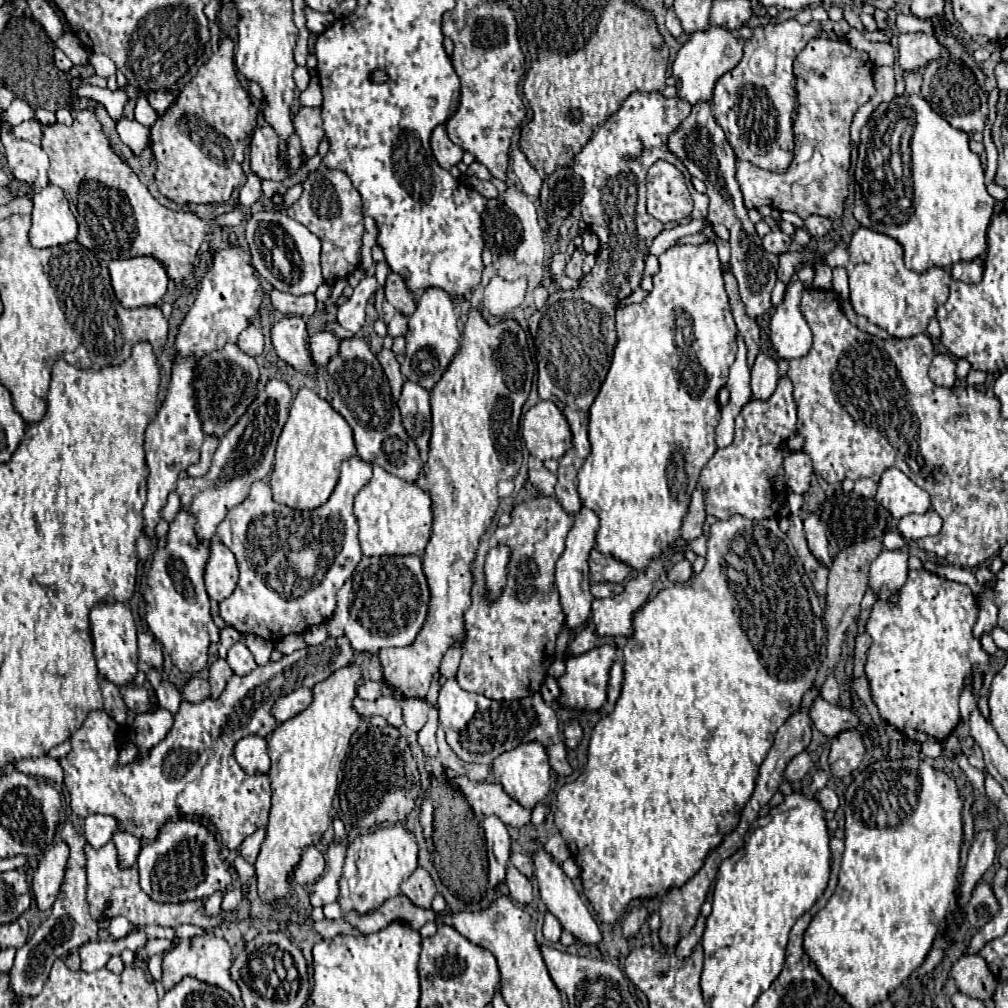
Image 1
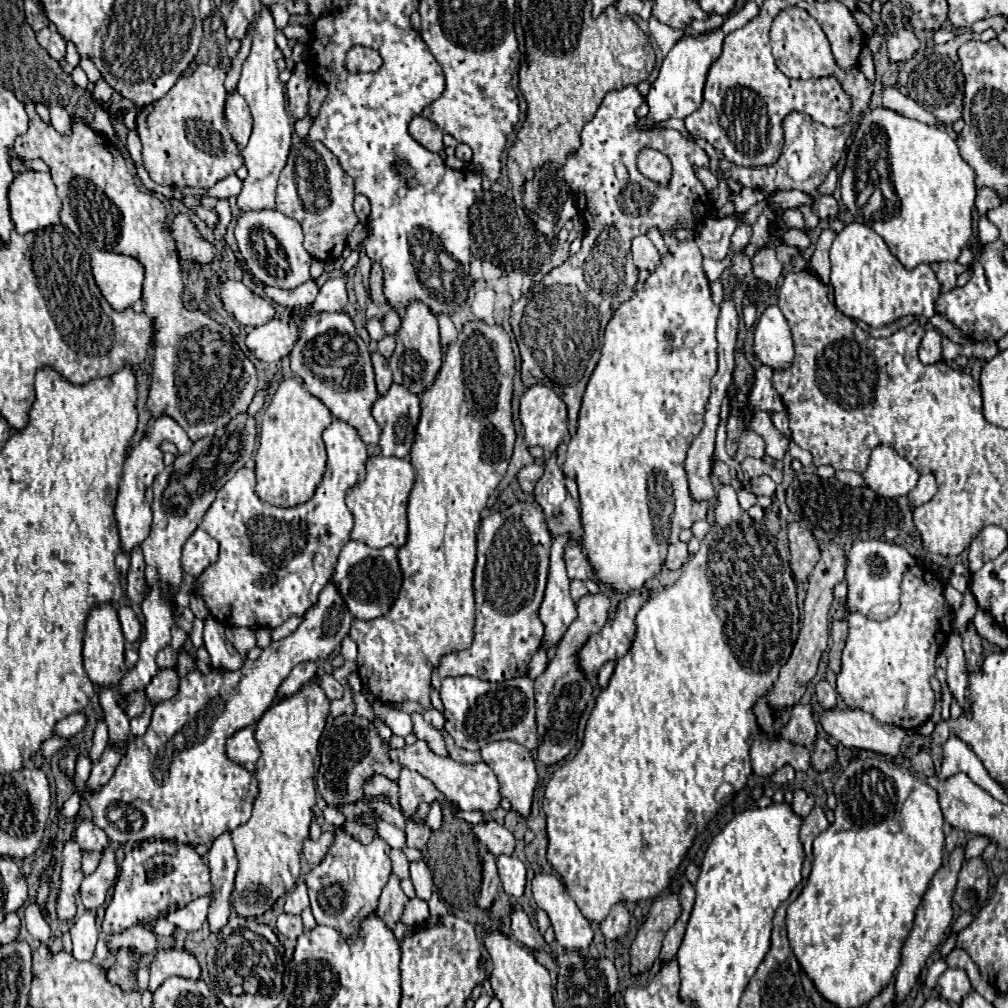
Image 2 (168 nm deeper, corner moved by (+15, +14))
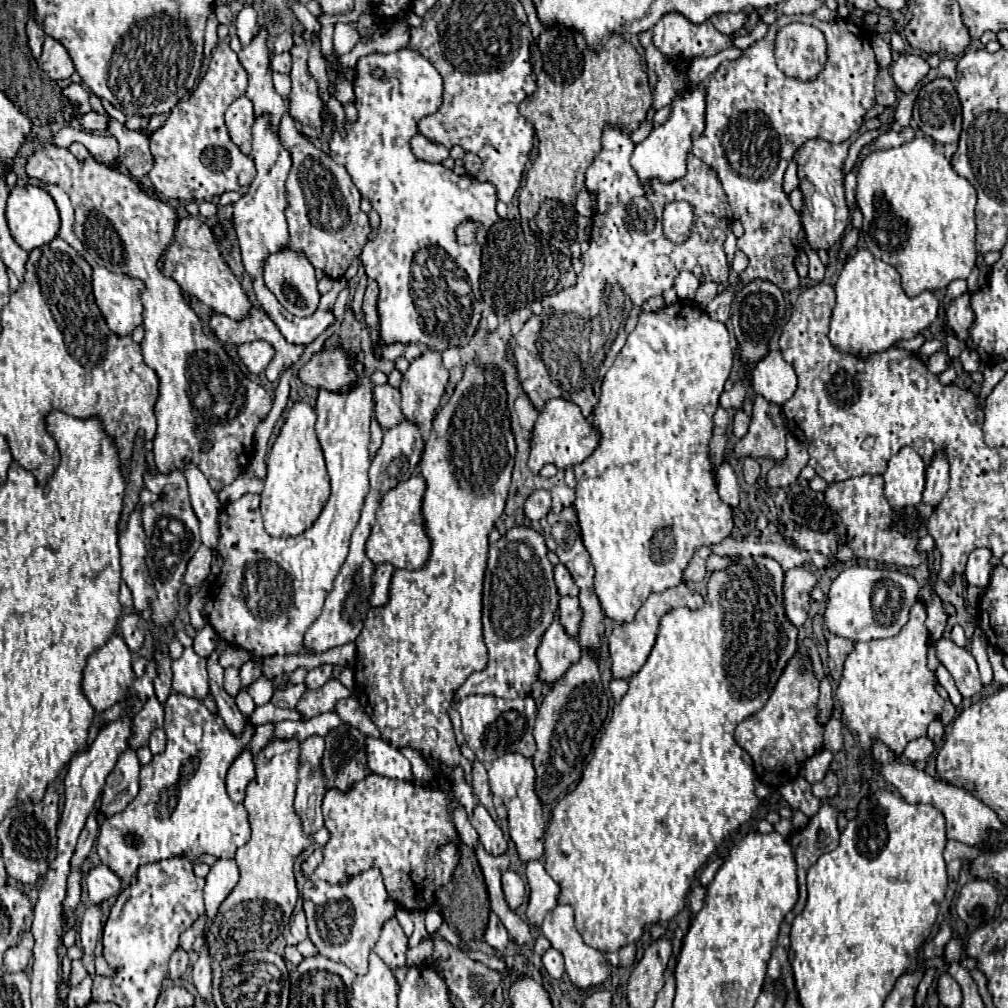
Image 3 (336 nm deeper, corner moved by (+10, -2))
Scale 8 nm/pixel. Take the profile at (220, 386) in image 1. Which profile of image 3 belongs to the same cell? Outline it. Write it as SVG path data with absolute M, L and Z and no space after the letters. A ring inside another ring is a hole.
M45 144L29 156L27 174L45 184L57 184L71 198L75 210L75 234L83 242L87 256L91 260L95 260L99 266L105 266L111 272L137 278L145 284L141 294L145 306L143 312L145 340L141 342L141 350L145 364L153 368L159 378L159 398L155 402L157 434L153 440L155 466L159 474L167 476L173 470L183 472L185 460L193 462L207 476L211 488L219 492L247 468L251 458L249 450L253 452L255 428L261 422L261 418L269 414L273 398L267 394L267 390L259 388L255 382L249 382L249 378L237 370L237 366L217 340L203 334L201 322L197 314L185 304L179 284L167 278L157 268L161 254L173 242L173 230L177 224L175 210L161 202L159 198L149 196L131 176L121 174L105 164L99 164L95 158L79 162L67 148L59 150L53 144Z

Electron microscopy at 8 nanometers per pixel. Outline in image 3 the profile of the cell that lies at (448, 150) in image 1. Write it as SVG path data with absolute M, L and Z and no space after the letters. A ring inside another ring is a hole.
M415 134L411 138L411 150L417 158L421 158L425 162L443 162L449 156L449 150L443 144L437 144L437 142L425 138L423 134Z

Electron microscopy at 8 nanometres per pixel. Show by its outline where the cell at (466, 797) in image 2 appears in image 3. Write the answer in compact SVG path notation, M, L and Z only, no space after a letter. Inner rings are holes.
M367 738L367 766L373 774L379 776L413 780L409 760L381 738Z

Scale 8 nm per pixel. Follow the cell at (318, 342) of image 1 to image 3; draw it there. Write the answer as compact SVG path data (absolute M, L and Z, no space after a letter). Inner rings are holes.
M257 340L249 344L241 344L237 348L237 354L249 372L261 374L267 368L269 360L273 358L273 348L269 348L269 344L265 344L263 340Z

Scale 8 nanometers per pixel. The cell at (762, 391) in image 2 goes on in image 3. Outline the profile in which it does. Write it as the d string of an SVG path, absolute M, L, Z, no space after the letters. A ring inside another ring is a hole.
M737 410L733 418L733 433L737 438L741 439L745 436L749 428L750 420L750 416L743 410Z

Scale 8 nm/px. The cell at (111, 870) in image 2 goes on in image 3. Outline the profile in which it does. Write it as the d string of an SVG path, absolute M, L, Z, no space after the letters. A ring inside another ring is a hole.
M91 906L87 908L87 912L81 916L81 928L79 928L79 936L81 936L81 944L83 944L83 968L89 972L89 976L95 976L95 944L101 932L101 910L99 906Z

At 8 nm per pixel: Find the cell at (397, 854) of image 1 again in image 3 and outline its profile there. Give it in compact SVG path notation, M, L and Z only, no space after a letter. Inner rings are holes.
M371 868L345 886L307 880L301 898L307 916L307 934L317 952L333 962L345 964L355 974L365 974L369 952L375 948L383 924L397 912L395 900L385 892L381 872Z

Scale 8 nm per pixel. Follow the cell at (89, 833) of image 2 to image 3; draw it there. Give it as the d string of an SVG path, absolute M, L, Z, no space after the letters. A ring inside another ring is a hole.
M101 864L91 868L91 872L87 874L87 890L91 904L103 904L105 900L121 892L121 880Z

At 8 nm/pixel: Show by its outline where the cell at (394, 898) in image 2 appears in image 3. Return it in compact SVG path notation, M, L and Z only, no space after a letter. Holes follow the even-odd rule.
M391 918L385 928L381 930L381 938L375 946L375 954L391 968L403 968L405 964L405 952L407 952L407 936L403 934L397 918Z

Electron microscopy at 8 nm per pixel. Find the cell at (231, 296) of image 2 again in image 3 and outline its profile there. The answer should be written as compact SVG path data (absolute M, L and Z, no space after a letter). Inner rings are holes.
M185 216L179 220L175 228L175 238L171 246L165 250L163 274L173 278L183 292L195 296L197 300L207 304L213 312L227 314L233 320L241 320L241 316L245 316L251 308L245 290L241 288L239 280L223 260L211 234L211 228L197 216Z

